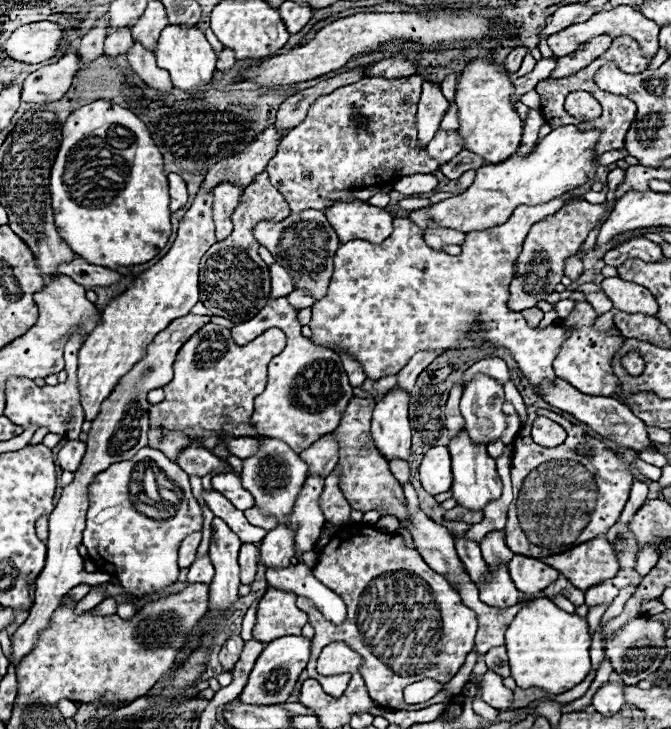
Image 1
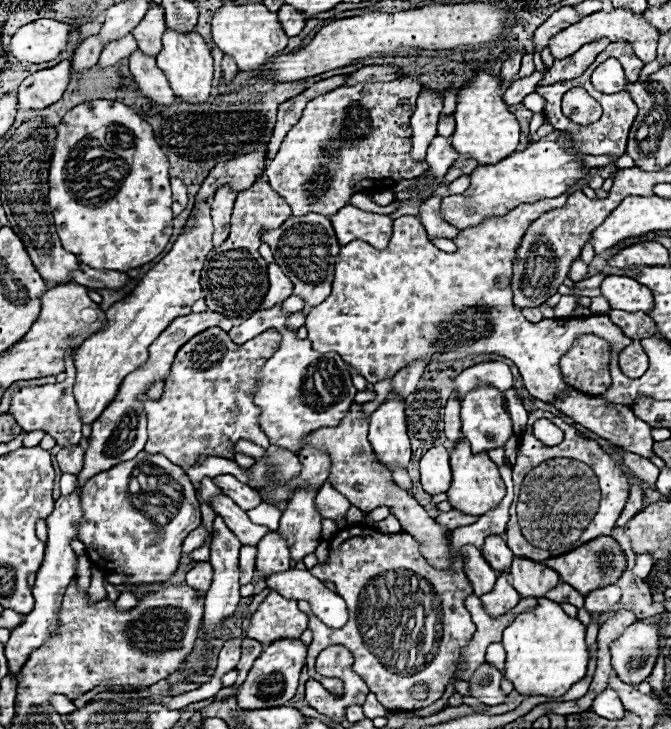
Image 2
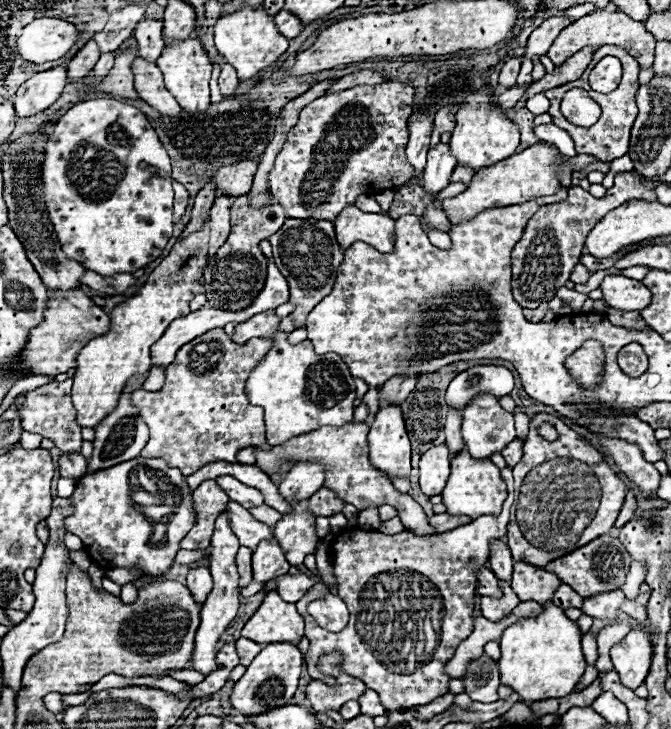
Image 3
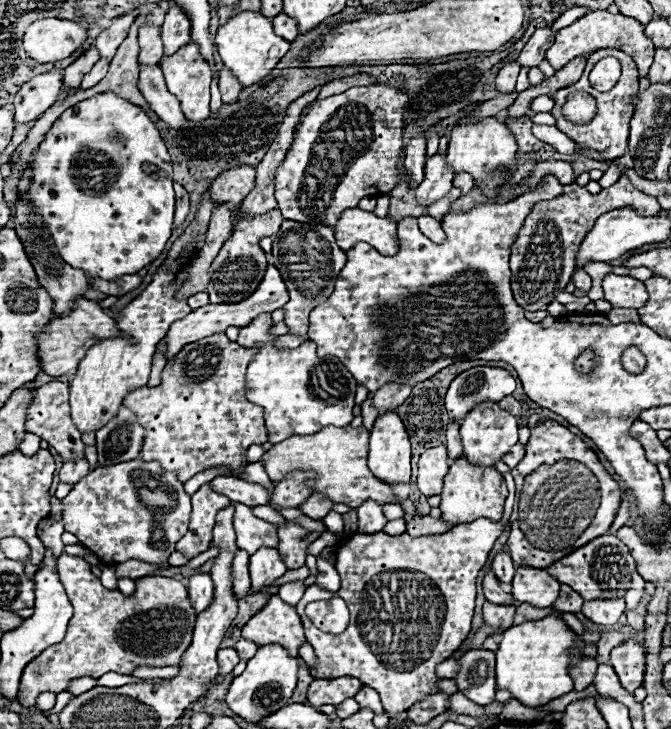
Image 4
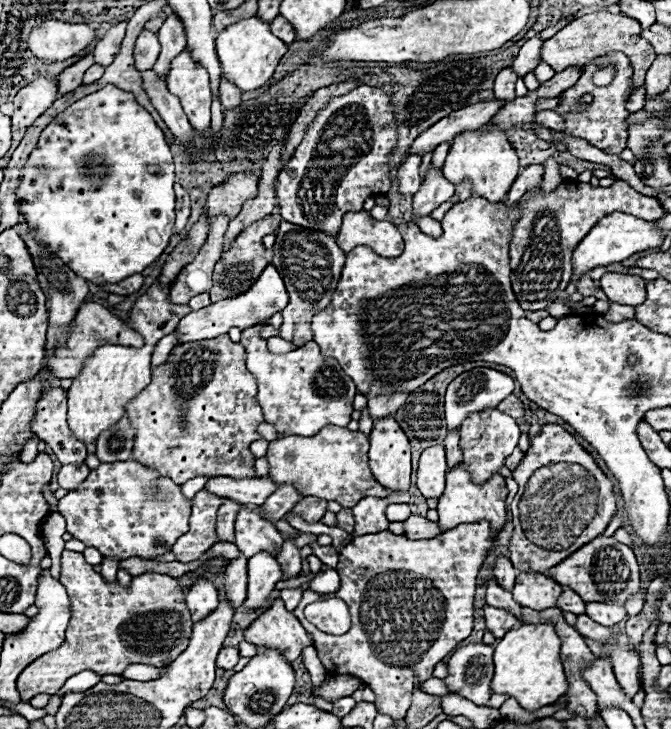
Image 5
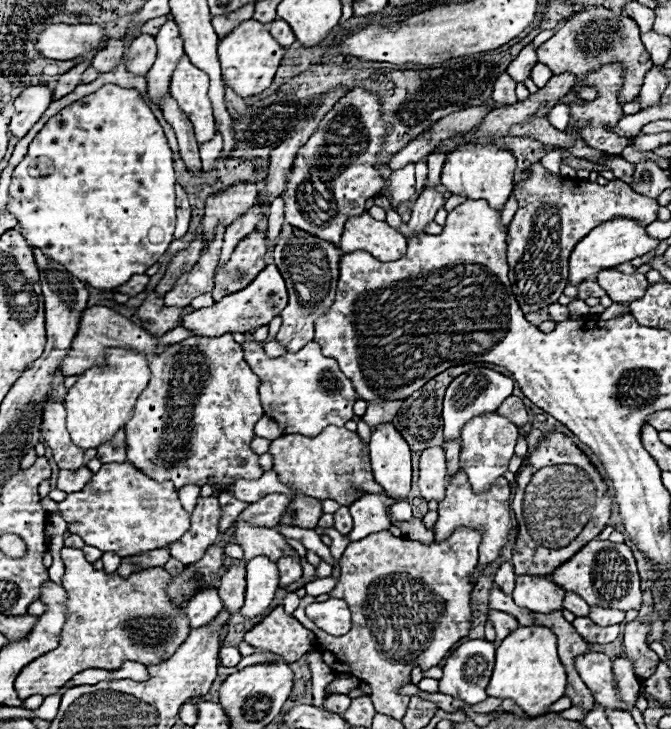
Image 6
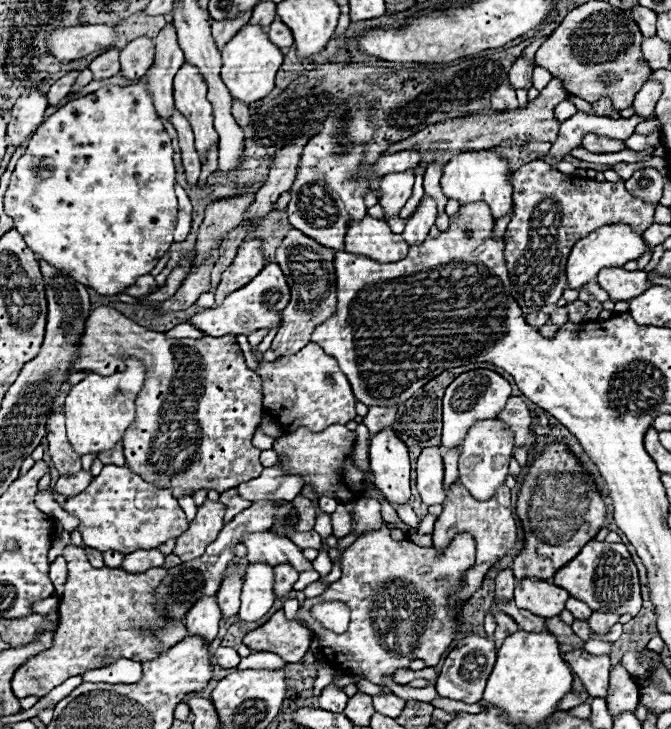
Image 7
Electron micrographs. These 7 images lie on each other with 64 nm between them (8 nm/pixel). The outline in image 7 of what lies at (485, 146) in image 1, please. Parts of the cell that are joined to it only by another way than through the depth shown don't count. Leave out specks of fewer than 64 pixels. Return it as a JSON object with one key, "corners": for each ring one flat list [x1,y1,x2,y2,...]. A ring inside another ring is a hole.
{"corners":[[492,148,460,152,446,166,442,174,442,190,446,198,460,200,460,204,468,202,486,202,492,210,494,218,504,216,512,206,512,184,510,184,510,168,508,160,496,154]]}

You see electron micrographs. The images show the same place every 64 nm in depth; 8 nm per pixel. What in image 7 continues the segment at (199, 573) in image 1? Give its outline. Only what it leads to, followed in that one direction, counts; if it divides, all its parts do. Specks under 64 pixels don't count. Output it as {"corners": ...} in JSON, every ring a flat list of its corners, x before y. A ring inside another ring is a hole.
{"corners":[[216,596,200,598,200,602,196,602,186,614,188,634,200,634,208,642,212,642,218,634,220,618,222,618,222,612,218,608]]}

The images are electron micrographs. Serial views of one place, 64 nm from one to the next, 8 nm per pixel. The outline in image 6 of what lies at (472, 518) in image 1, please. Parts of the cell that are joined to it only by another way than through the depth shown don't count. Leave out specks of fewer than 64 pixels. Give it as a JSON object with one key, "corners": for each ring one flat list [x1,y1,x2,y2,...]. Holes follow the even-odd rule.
{"corners":[[412,518,408,522,394,522,394,524,402,530,402,536,408,540,420,540,424,544,434,540,434,528,426,528,422,518]]}

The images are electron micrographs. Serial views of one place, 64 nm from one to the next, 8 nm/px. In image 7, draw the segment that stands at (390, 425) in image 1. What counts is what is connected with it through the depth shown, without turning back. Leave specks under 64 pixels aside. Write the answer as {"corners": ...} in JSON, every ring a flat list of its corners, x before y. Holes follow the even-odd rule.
{"corners":[[388,426,370,440,370,470,374,484,392,504,410,498,410,458,406,444]]}

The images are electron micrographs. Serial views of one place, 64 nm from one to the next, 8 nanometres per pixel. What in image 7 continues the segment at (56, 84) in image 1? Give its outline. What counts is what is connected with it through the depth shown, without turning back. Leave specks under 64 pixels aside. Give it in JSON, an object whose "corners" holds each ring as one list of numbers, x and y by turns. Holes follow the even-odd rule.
{"corners":[[30,90,26,96,20,96,12,108,12,120,8,124,8,136,12,140,14,146,20,146,20,142,24,142,38,124,44,122,44,110,48,108,48,98,40,92,40,90]]}

